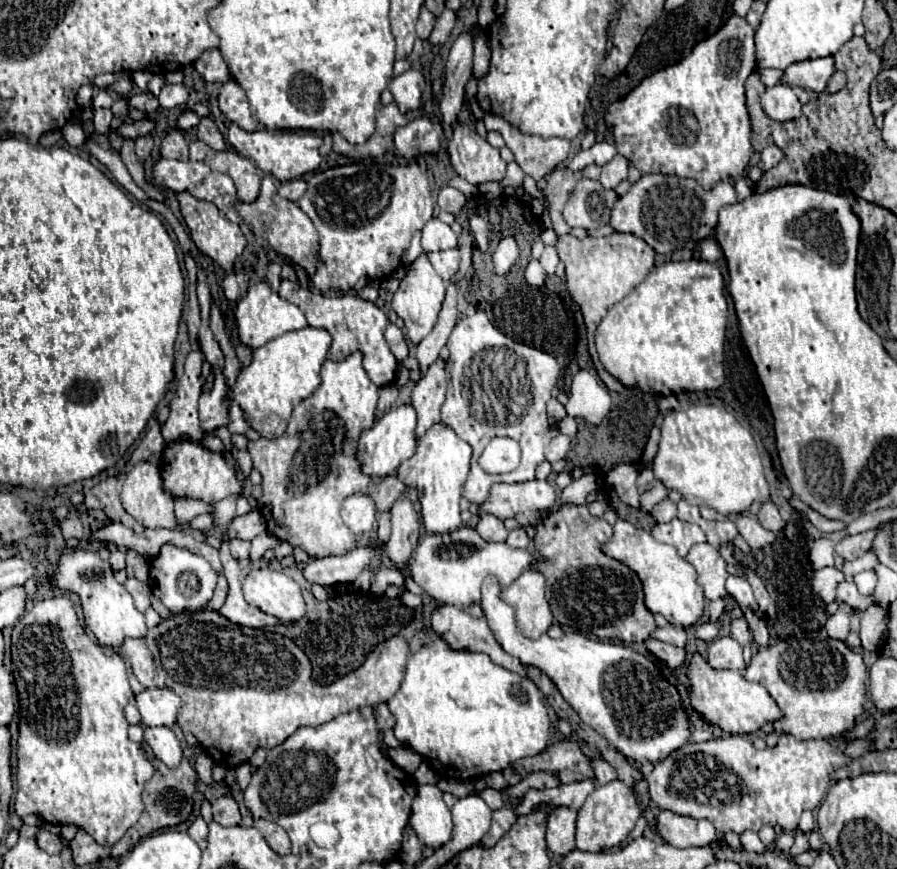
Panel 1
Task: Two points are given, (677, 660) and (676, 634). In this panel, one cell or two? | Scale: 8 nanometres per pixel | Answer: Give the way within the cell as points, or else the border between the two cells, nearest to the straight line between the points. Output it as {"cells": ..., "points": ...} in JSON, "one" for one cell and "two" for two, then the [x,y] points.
{"cells":"two","points":[[650,637],[660,640],[661,642],[674,644],[679,648],[688,648]]}

